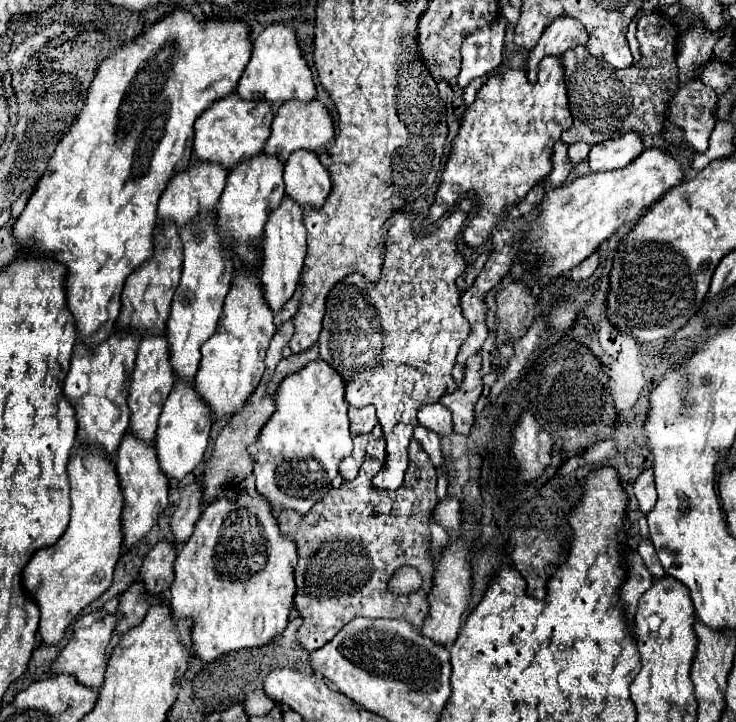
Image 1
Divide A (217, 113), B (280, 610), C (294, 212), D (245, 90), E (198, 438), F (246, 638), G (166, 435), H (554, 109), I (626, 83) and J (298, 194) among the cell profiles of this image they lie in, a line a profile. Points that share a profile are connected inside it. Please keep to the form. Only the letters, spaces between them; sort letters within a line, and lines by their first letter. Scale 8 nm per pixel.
A
B F
C
D
E G
H
I
J

